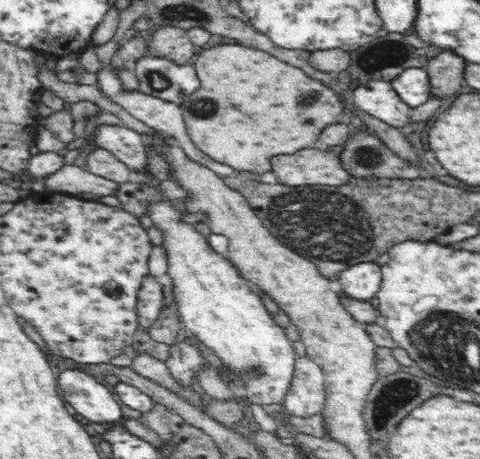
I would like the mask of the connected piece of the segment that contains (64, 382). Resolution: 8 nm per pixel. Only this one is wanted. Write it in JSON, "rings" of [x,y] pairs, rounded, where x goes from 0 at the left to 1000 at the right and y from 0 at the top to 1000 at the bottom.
{"rings":[[[140,804],[123,815],[119,830],[138,880],[173,917],[223,928],[256,908],[229,847],[194,819]]]}

